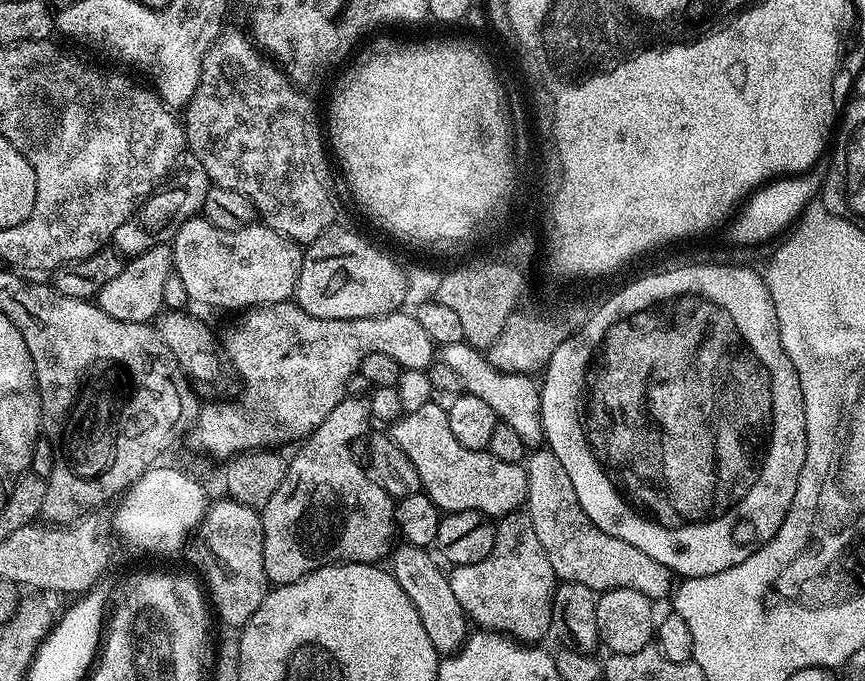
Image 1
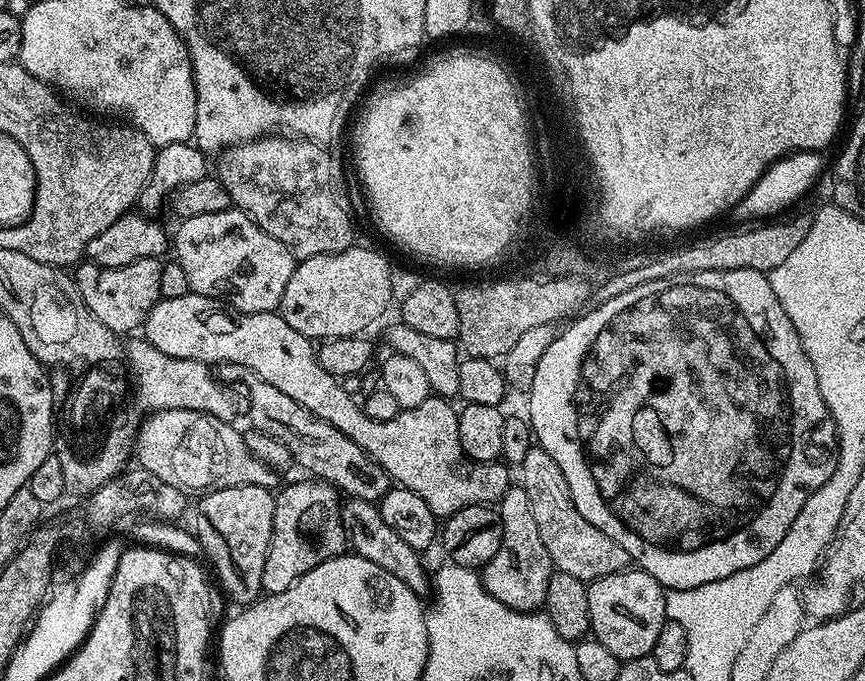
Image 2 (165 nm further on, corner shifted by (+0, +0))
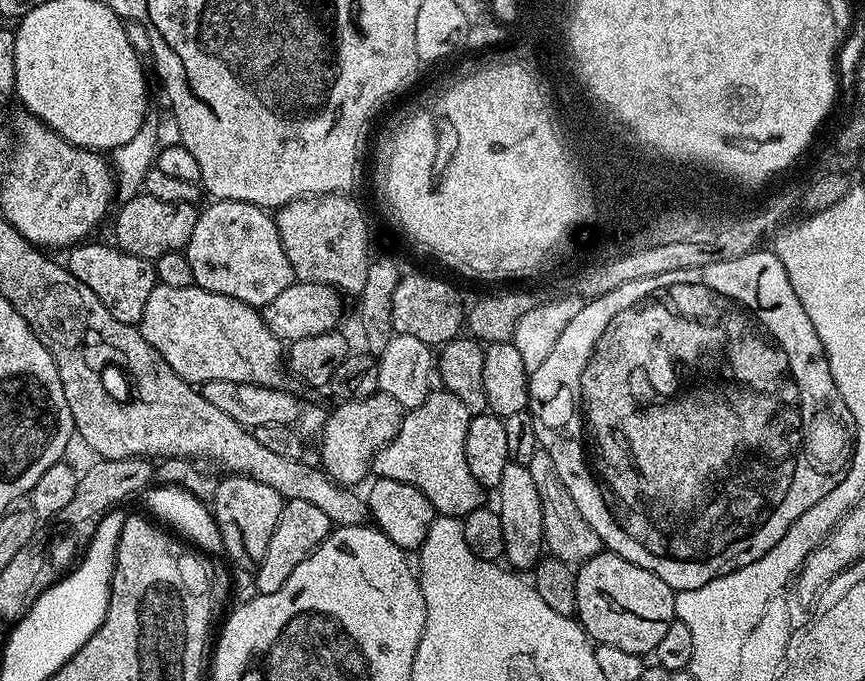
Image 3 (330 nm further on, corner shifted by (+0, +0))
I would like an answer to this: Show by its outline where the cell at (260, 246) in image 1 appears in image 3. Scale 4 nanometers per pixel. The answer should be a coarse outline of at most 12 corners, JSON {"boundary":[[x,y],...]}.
{"boundary":[[218,200],[186,249],[195,287],[257,310],[294,283],[275,219]]}

